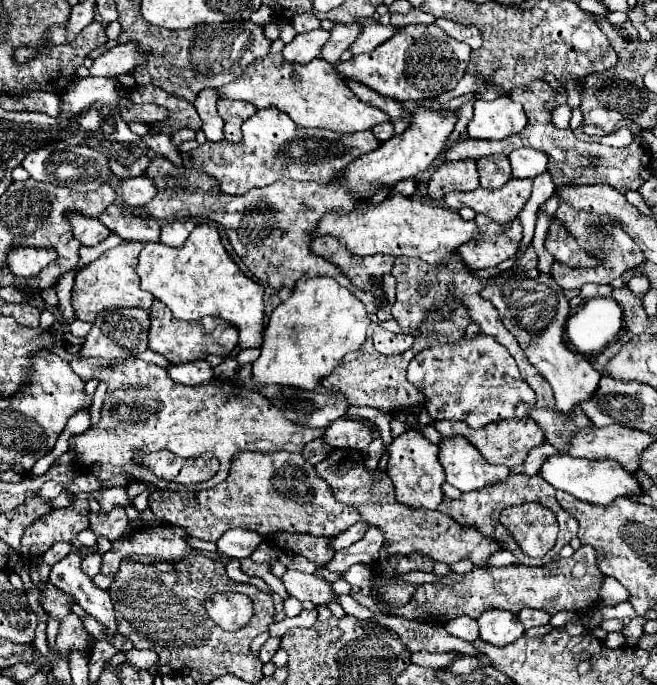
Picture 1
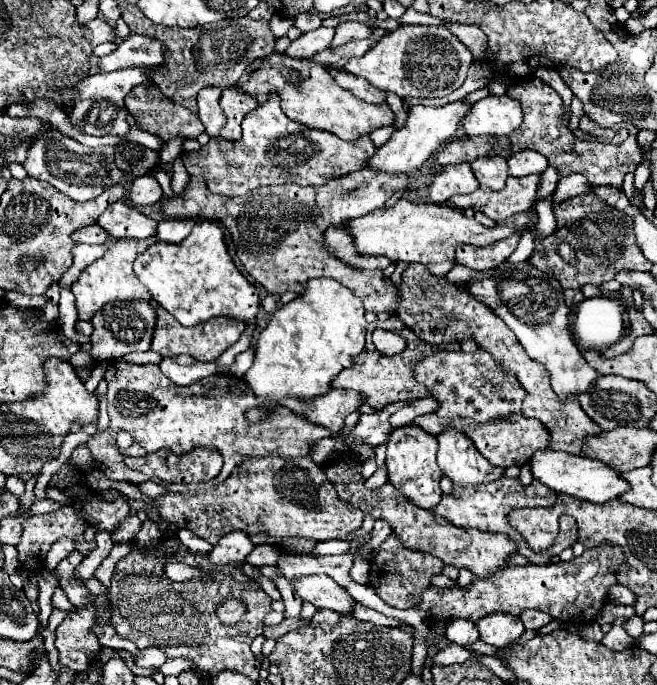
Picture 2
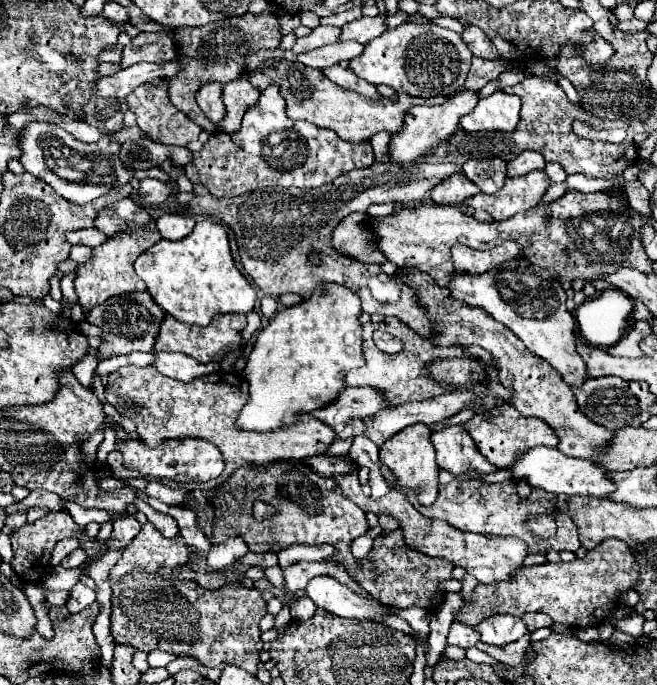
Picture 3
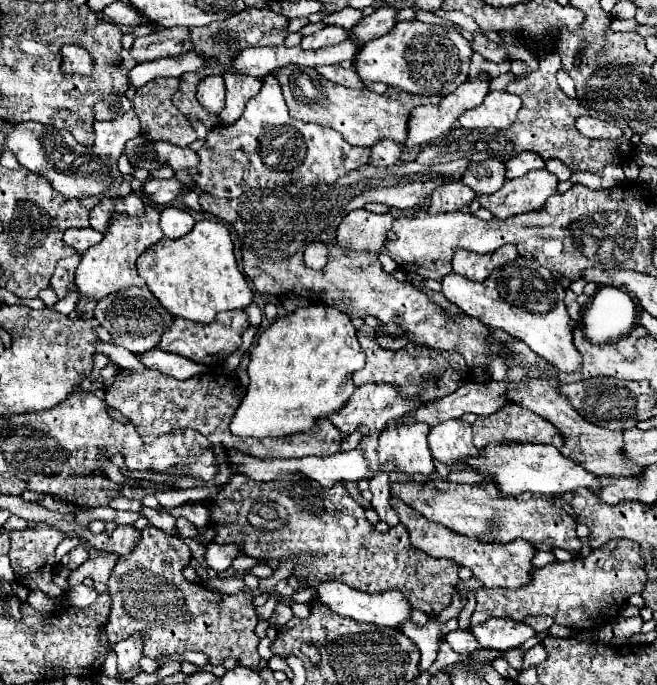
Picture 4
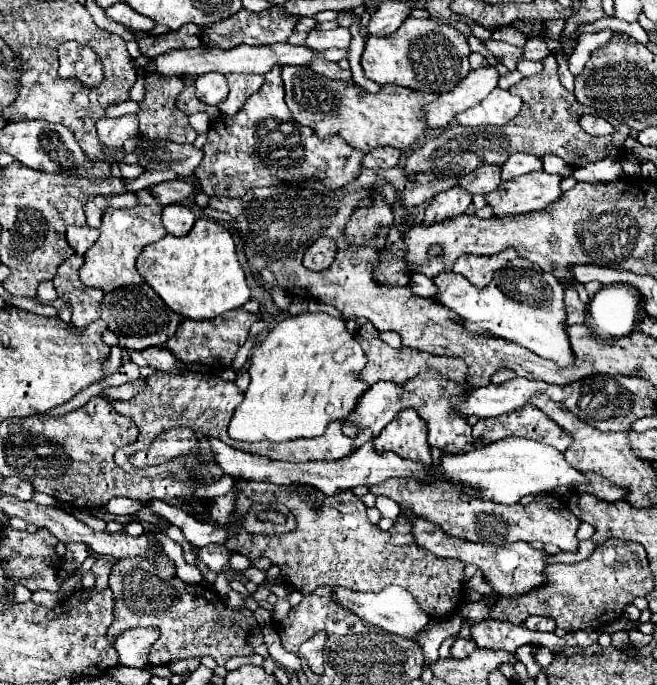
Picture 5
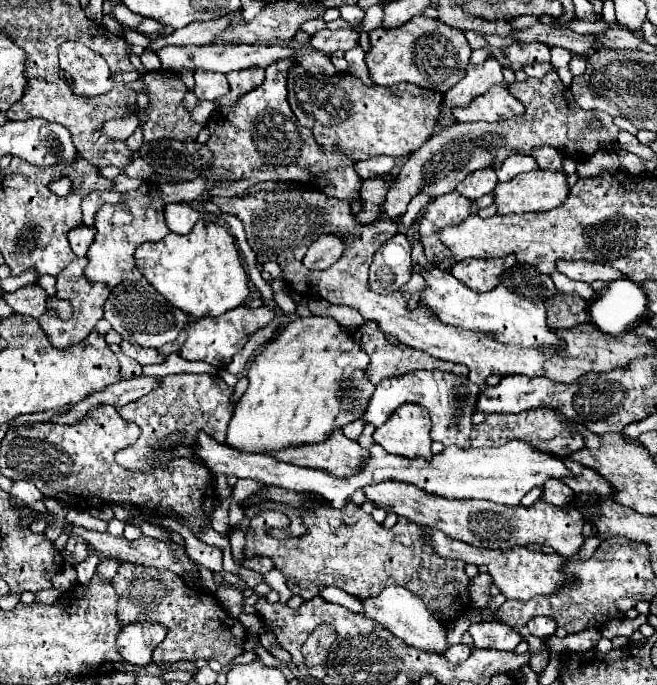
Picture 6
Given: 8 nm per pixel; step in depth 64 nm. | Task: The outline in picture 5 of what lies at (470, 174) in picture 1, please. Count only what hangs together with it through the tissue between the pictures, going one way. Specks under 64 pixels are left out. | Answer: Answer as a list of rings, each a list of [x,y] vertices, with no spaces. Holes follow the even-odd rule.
[[[460,186],[444,190],[430,200],[426,214],[424,214],[424,222],[432,224],[432,222],[444,220],[448,216],[460,216],[468,210],[470,202],[472,202],[472,194]]]

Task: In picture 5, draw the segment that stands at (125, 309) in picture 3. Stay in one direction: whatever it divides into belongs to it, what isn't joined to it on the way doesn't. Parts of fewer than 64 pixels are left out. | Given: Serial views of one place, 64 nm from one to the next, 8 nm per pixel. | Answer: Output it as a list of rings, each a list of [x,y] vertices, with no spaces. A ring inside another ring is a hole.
[[[148,284],[140,286],[124,286],[118,288],[116,292],[108,292],[100,304],[102,308],[102,320],[110,324],[108,328],[118,334],[118,344],[122,348],[132,348],[132,350],[146,350],[152,346],[162,346],[172,332],[176,332],[182,316],[176,316],[162,300],[156,296],[156,292]]]

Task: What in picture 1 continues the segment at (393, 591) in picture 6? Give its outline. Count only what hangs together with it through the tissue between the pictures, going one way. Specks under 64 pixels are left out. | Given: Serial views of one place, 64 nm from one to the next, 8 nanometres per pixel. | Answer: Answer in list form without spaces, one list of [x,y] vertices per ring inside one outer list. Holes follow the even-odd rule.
[[[286,570],[286,574],[280,578],[286,586],[288,594],[298,600],[310,600],[314,606],[328,604],[336,600],[336,596],[330,590],[330,584],[314,574],[302,574],[298,570]]]

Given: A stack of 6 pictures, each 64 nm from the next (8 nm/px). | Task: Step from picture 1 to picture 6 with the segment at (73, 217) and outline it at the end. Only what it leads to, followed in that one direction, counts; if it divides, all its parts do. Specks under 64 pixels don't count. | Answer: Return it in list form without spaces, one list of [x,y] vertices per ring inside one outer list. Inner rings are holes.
[[[76,226],[68,232],[67,238],[70,240],[70,247],[76,256],[84,256],[88,246],[92,244],[96,236],[96,228],[88,228],[88,226]]]

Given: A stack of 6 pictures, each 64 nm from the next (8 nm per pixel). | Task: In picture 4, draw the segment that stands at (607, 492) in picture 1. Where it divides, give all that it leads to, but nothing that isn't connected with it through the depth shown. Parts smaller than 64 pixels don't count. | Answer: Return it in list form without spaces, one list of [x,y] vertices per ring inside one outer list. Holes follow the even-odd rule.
[[[508,442],[508,444],[490,444],[484,452],[478,456],[472,456],[472,460],[466,460],[476,472],[484,476],[492,476],[492,480],[500,486],[502,494],[516,496],[522,492],[532,494],[566,494],[574,492],[578,488],[600,488],[598,476],[588,472],[580,462],[568,460],[560,454],[554,446],[540,446],[540,444],[520,444],[520,442]]]

